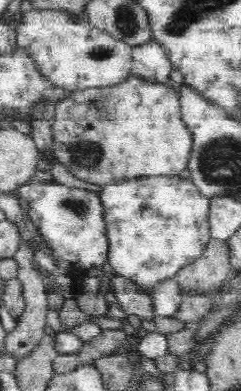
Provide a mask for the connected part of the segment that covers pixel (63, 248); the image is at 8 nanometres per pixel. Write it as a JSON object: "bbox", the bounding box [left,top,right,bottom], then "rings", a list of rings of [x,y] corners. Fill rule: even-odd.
{"bbox":[18,181,109,289],"rings":[[[52,181],[47,184],[25,184],[18,189],[19,200],[27,218],[38,227],[46,251],[57,263],[59,271],[73,279],[78,289],[87,277],[89,268],[97,269],[107,263],[109,238],[105,208],[100,194],[77,187],[68,187]]]}

